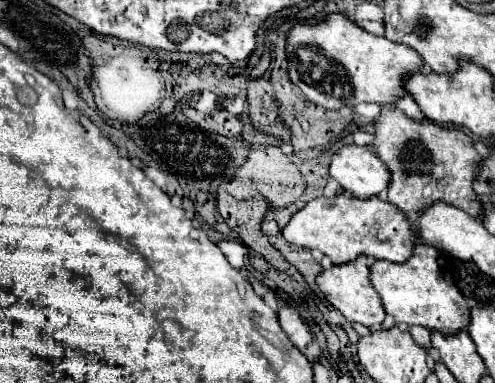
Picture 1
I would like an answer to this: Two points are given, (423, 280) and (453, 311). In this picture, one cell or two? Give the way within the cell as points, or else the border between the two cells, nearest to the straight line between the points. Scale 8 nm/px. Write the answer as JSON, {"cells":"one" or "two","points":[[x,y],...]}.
{"cells":"one","points":[[438,291]]}

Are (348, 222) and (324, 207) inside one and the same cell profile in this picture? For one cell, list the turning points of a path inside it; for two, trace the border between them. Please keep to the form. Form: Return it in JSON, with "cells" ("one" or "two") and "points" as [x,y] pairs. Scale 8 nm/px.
{"cells":"one","points":[[335,217]]}

